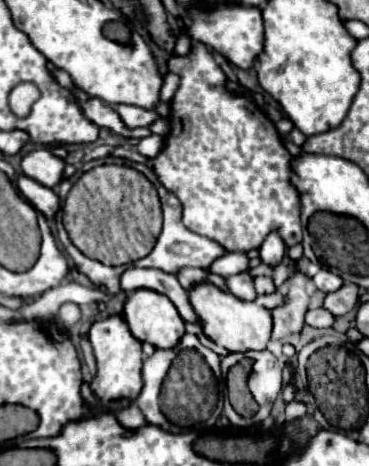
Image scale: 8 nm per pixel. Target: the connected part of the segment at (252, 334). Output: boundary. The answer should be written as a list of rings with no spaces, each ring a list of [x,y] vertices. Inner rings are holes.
[[[208,281],[192,285],[188,289],[188,299],[190,299],[190,305],[192,305],[196,317],[200,319],[204,335],[208,339],[212,339],[214,343],[218,343],[220,347],[226,347],[228,351],[250,351],[250,349],[262,351],[262,349],[266,349],[270,331],[272,331],[272,317],[266,307],[260,307],[254,301],[242,301],[242,299],[234,297],[232,293],[218,289],[216,285],[212,285]]]

